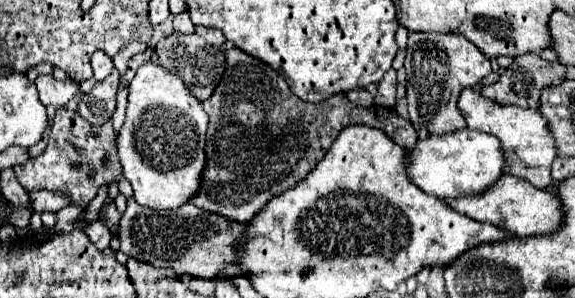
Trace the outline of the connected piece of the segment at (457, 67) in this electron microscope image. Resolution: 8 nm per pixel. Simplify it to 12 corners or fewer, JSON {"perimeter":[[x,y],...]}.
{"perimeter":[[409,33],[411,121],[465,129],[461,91],[491,63],[471,41]]}

